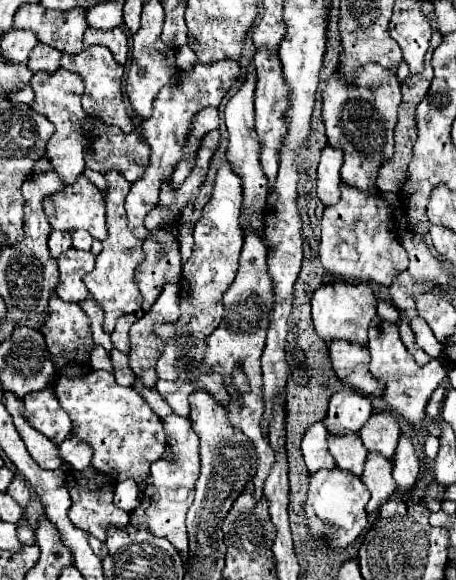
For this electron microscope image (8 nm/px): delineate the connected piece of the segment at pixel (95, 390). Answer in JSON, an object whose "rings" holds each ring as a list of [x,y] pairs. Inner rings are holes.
{"rings":[[[92,371],[88,375],[68,379],[60,377],[54,385],[56,397],[72,419],[72,435],[80,437],[94,449],[92,465],[110,475],[114,481],[144,481],[150,465],[164,453],[166,433],[160,417],[130,387],[120,387],[108,371]]]}

